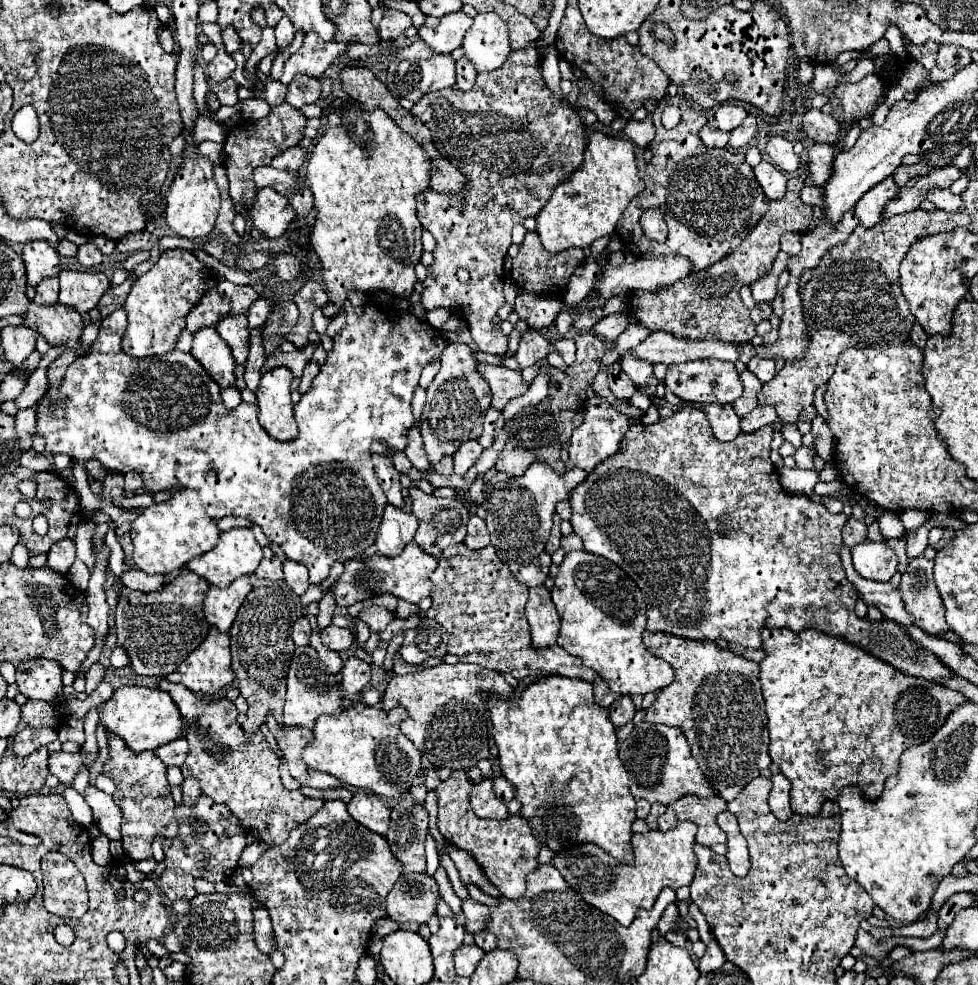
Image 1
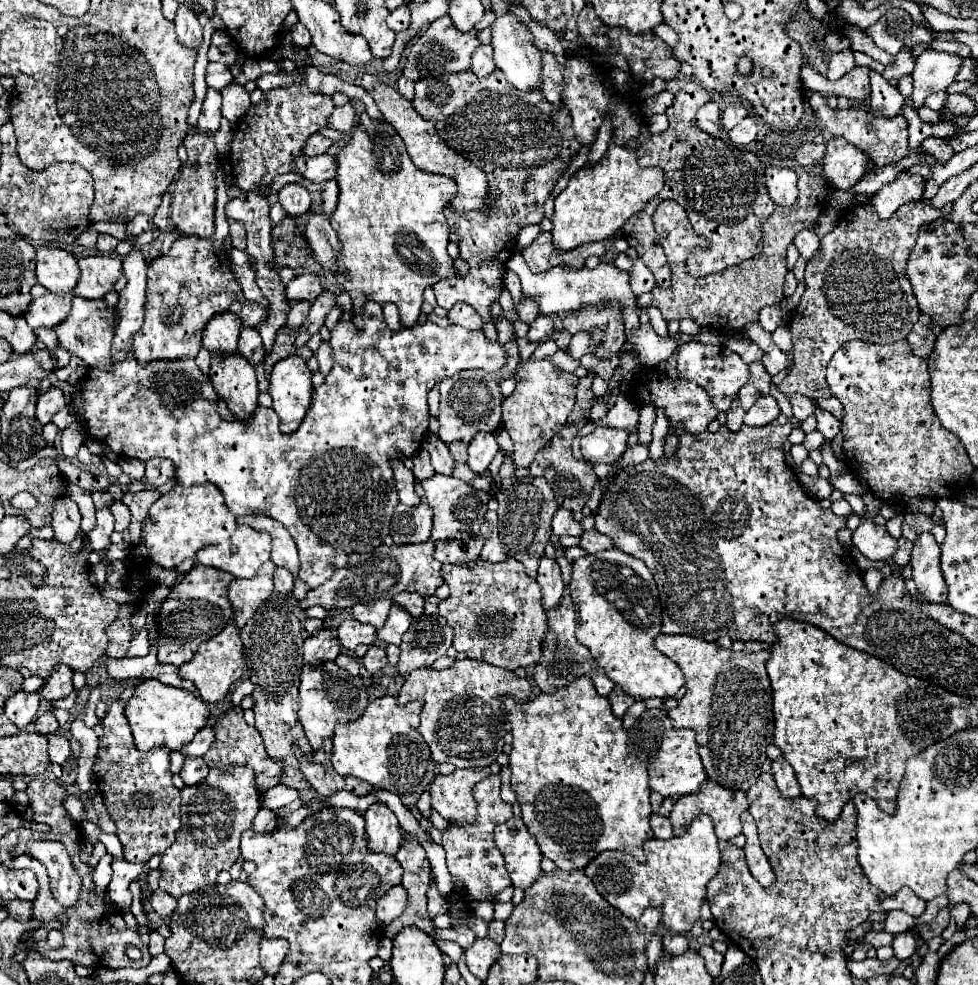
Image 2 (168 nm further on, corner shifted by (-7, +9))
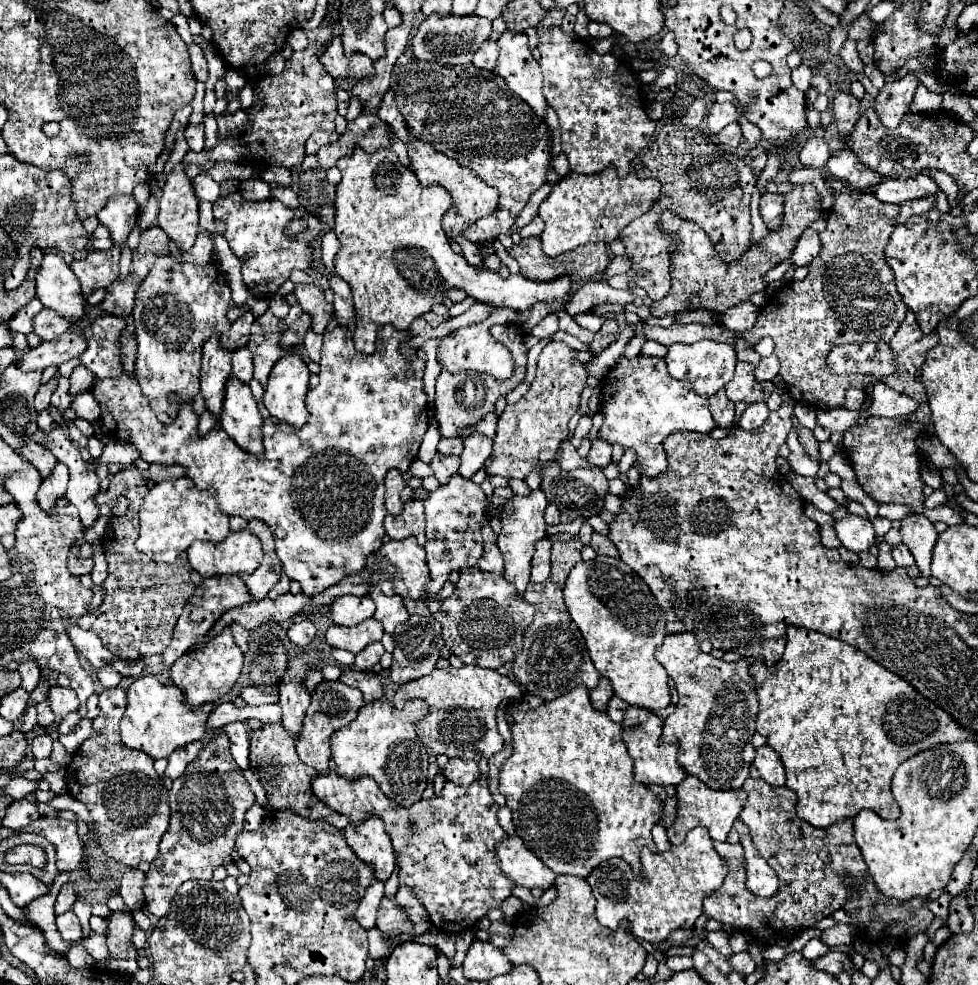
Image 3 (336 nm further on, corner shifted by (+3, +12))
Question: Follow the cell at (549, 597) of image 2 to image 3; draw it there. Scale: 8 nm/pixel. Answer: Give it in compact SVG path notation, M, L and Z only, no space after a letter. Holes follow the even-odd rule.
M540 539L536 543L536 553L532 557L532 583L544 583L550 579L550 547L548 539Z

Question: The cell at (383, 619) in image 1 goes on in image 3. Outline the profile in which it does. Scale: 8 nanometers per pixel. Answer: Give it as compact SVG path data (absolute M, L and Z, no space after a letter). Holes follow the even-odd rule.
M342 595L334 601L330 609L330 617L334 619L334 623L344 625L344 627L354 627L370 619L372 615L374 615L374 601L368 595L364 597Z

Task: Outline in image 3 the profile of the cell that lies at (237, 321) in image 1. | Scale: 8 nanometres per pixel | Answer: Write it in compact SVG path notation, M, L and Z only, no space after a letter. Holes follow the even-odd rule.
M238 347L232 351L232 375L248 383L252 379L252 351L248 347Z

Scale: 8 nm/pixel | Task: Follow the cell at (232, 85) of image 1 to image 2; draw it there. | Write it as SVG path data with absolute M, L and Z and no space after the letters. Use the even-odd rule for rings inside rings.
M208 62L208 68L206 68L206 84L210 88L222 90L230 82L232 82L232 72L230 72L228 66L224 66L220 62Z

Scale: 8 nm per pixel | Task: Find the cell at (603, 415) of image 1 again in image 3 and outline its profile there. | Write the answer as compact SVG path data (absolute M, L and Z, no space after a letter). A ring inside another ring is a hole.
M596 437L592 441L592 447L590 447L590 453L586 459L588 459L588 463L602 467L602 465L610 463L610 455L612 455L612 445L608 445L608 443L604 443L604 439Z

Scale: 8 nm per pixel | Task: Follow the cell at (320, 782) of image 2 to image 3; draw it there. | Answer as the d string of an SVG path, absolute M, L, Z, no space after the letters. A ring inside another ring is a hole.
M330 771L328 775L316 775L312 779L312 791L322 803L348 815L354 823L370 815L378 815L384 821L386 833L392 837L394 849L400 855L400 883L418 895L430 921L440 931L460 933L474 927L480 917L500 907L500 903L512 895L514 883L506 879L494 857L494 847L506 833L498 823L496 813L500 807L494 803L484 775L466 787L446 783L440 797L416 801L408 809L394 805L382 795L370 777L350 781Z

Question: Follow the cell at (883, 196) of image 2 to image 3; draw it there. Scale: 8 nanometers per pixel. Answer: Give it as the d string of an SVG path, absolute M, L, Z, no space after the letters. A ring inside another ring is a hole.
M916 175L910 179L884 179L878 189L876 189L876 197L882 203L896 203L902 205L904 201L910 199L920 199L920 197L928 197L938 193L938 185L928 177L928 175Z

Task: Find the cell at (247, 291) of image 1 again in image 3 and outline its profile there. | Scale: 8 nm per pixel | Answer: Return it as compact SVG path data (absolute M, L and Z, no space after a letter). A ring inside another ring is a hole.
M244 311L232 325L228 331L224 331L220 335L220 343L224 347L228 347L230 351L238 349L238 347L244 347L248 343L248 337L250 337L250 327L254 323L254 315L252 311Z

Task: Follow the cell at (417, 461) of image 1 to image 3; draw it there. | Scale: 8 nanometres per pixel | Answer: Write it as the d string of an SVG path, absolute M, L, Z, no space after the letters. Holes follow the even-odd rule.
M436 453L436 457L430 461L434 477L440 483L446 483L454 473L458 473L458 465L460 465L458 457L454 457L454 455L442 455L442 453Z

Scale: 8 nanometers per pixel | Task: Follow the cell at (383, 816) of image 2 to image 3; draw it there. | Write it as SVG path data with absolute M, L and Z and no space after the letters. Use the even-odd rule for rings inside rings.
M366 819L366 823L358 823L354 827L348 823L344 829L346 843L352 851L376 871L376 879L386 881L394 871L394 851L386 829L382 827L382 819Z

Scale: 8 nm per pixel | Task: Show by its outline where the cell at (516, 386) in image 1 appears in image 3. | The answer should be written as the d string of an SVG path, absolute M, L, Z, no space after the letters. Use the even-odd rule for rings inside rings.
M550 341L540 353L536 377L530 383L528 393L518 403L506 405L498 419L492 463L486 473L524 479L540 461L554 459L558 443L568 435L568 421L578 409L586 377L582 363L574 359L574 351L566 343Z

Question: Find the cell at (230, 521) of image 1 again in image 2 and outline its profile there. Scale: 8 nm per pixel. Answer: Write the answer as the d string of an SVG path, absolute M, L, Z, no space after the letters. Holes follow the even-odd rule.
M258 514L258 516L240 516L237 518L237 523L254 526L256 530L268 532L272 536L272 544L274 544L272 562L276 566L288 568L294 576L298 576L300 562L298 562L296 544L292 540L292 536L288 534L288 530L280 522L276 522L274 518L264 516L264 514Z

